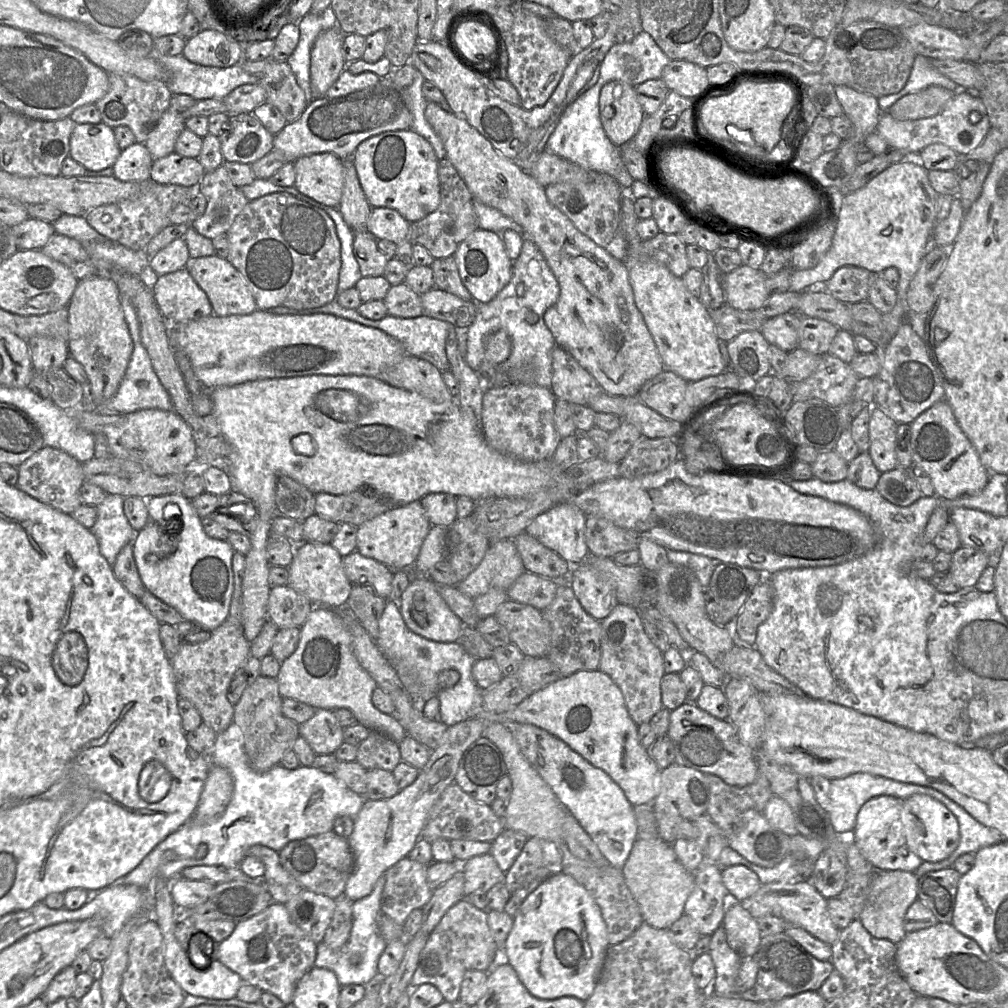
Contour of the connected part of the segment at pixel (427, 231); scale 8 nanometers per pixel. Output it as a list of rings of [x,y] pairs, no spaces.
[[[443,158],[438,163],[440,204],[425,218],[411,223],[409,240],[426,248],[434,259],[453,256],[459,244],[478,229],[477,215],[473,206],[473,196],[453,164]]]

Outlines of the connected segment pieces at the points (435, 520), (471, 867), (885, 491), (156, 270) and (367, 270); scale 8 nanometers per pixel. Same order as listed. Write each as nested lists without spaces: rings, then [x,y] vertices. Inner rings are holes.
[[[430,493],[420,503],[431,525],[449,528],[457,519],[457,506],[454,495],[448,493]]]
[[[490,853],[475,856],[461,864],[464,873],[464,896],[476,891],[488,892],[494,885],[504,882],[503,872]]]
[[[896,467],[882,473],[875,489],[887,501],[900,507],[910,506],[923,496],[911,468]]]
[[[176,239],[149,259],[153,277],[178,271],[187,266],[189,252],[184,239]]]
[[[367,230],[354,232],[353,249],[362,277],[383,275],[390,259],[379,250],[377,239]]]

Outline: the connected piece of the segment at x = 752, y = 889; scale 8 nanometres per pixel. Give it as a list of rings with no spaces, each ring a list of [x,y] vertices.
[[[743,865],[723,868],[721,880],[729,899],[737,903],[751,897],[761,885],[758,876]]]

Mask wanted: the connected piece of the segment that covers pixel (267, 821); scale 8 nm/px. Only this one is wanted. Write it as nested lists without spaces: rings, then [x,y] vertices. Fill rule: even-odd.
[[[232,724],[216,735],[211,757],[212,765],[219,765],[228,770],[233,778],[233,793],[223,814],[212,823],[197,824],[187,821],[178,830],[168,835],[150,851],[131,872],[123,878],[123,884],[146,888],[154,877],[163,877],[170,882],[180,876],[184,868],[211,865],[239,867],[247,850],[253,845],[263,845],[279,852],[289,842],[320,835],[333,830],[334,820],[339,816],[353,819],[359,813],[365,797],[356,794],[333,774],[324,773],[313,767],[297,767],[288,770],[280,764],[264,773],[256,773],[249,766],[249,759],[244,750],[244,737],[241,729]]]

